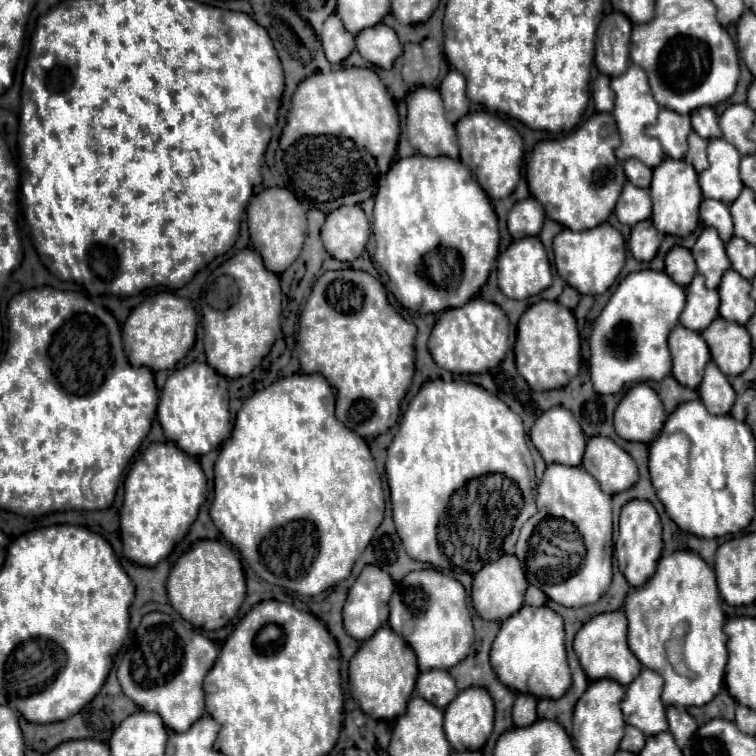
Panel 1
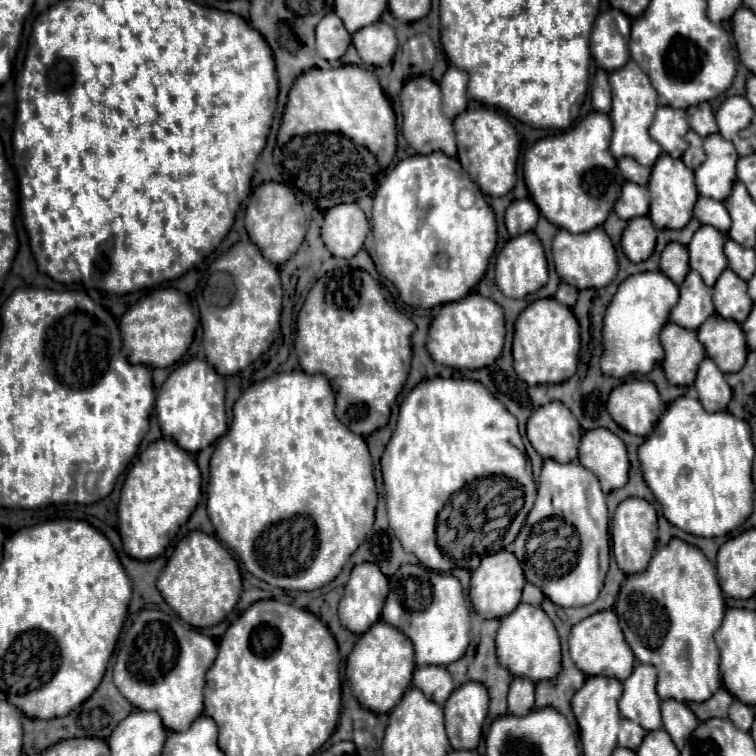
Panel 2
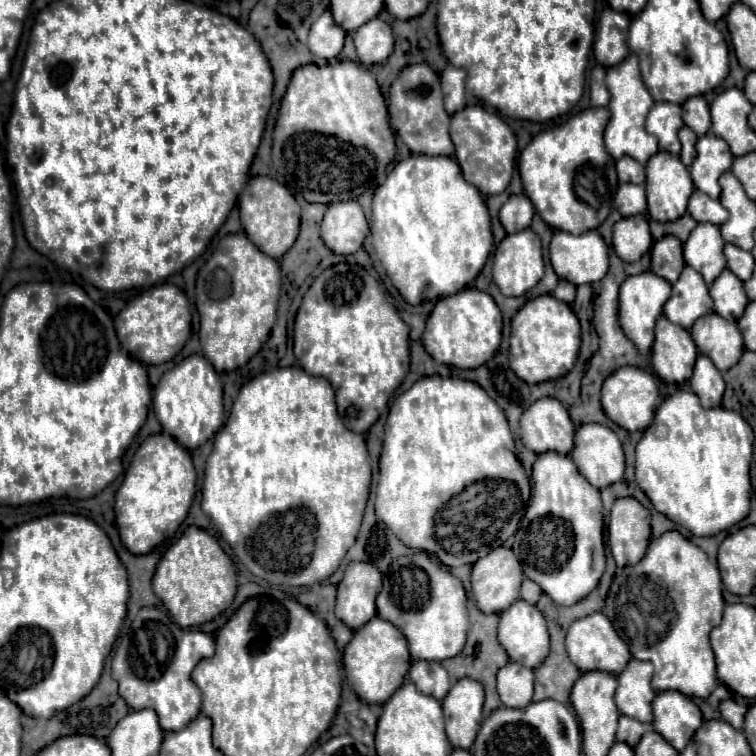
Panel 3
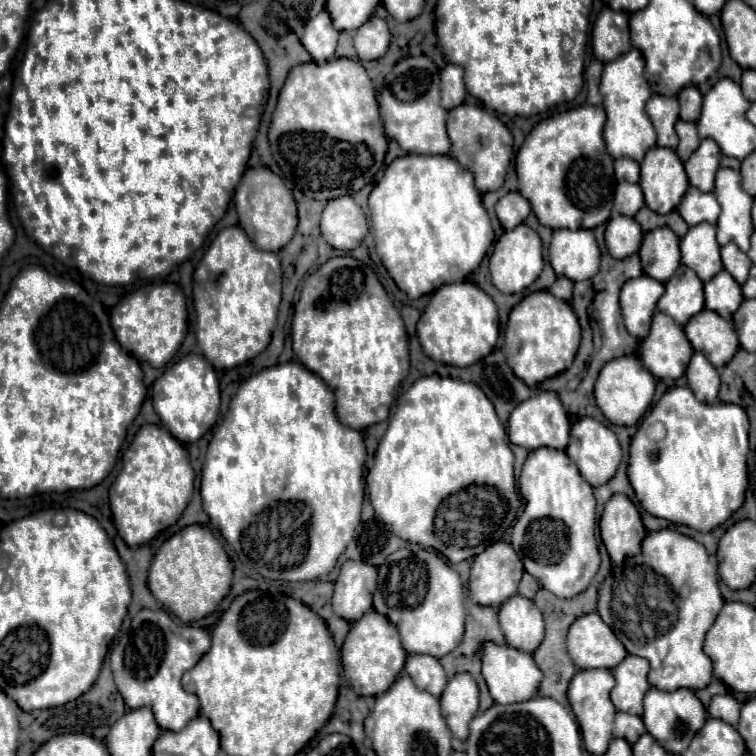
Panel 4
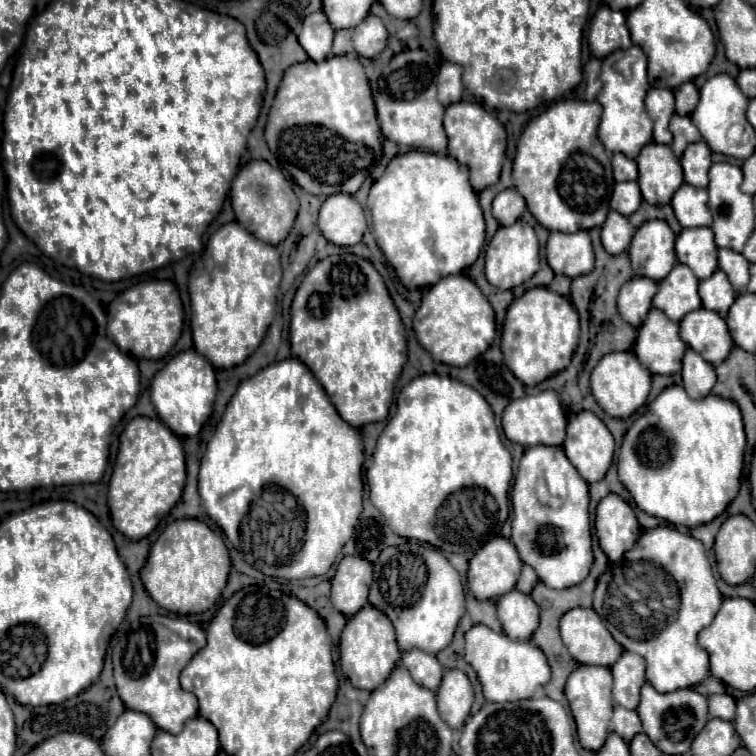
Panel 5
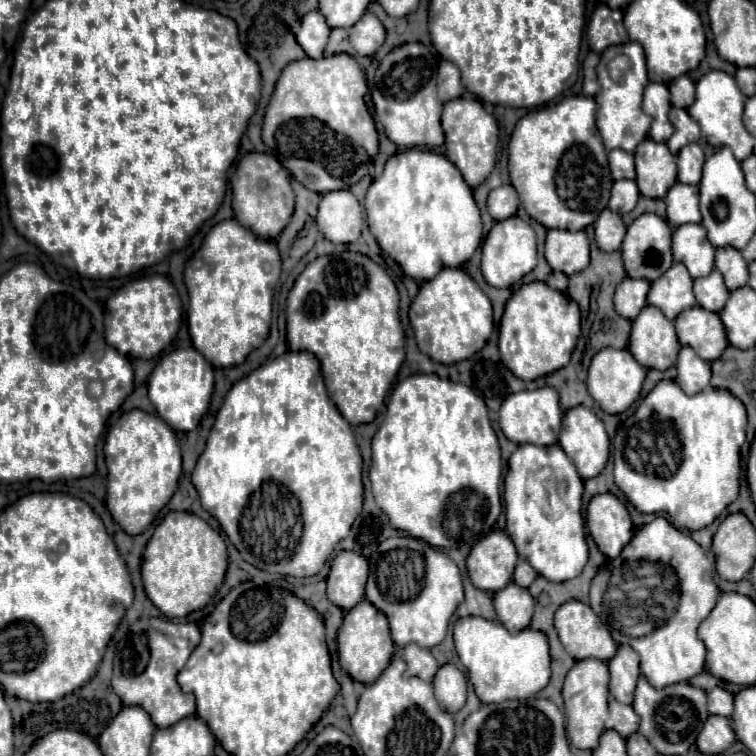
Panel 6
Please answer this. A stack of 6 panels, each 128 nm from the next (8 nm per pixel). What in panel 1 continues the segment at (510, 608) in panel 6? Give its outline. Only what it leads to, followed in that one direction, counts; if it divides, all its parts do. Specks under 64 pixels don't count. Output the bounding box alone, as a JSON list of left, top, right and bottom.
[490,606,572,700]

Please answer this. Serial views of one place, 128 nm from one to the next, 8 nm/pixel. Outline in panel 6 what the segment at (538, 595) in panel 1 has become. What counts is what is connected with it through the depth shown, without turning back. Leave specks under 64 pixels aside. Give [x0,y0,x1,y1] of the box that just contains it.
[514,560,538,588]

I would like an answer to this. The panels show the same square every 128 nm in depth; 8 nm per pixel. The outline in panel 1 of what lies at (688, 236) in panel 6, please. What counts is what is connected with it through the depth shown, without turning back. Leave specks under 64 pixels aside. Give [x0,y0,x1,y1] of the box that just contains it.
[692,228,730,288]

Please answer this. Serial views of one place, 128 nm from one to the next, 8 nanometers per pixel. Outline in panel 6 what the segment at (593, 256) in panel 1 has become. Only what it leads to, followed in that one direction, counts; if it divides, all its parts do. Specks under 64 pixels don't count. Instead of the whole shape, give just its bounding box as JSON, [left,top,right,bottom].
[544,230,590,276]

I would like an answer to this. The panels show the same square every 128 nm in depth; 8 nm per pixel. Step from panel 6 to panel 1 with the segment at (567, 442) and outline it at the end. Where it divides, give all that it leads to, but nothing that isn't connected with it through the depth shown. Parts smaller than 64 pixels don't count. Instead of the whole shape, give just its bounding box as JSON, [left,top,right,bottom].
[582,436,638,496]

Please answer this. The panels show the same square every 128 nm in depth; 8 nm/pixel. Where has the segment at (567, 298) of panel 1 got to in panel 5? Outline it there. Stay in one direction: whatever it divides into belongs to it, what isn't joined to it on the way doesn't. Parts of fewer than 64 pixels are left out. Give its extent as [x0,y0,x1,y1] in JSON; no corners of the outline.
[548,276,572,296]

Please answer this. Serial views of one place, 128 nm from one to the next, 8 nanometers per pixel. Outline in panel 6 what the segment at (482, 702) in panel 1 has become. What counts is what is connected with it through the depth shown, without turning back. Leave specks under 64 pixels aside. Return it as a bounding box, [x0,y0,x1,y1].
[434,664,466,714]

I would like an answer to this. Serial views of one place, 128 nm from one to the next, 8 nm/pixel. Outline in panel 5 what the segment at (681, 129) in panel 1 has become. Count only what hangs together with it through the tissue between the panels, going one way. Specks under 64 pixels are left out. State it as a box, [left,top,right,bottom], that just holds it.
[646,88,674,144]

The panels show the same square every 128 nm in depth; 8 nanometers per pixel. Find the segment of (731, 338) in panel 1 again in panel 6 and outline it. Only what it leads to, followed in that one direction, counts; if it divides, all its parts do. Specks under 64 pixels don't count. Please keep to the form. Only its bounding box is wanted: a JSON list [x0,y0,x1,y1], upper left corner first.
[674,306,728,360]

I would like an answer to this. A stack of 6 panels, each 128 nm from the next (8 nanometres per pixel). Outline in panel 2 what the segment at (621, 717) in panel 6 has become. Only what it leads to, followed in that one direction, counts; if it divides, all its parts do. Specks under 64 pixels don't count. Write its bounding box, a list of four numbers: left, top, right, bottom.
[618,718,646,750]

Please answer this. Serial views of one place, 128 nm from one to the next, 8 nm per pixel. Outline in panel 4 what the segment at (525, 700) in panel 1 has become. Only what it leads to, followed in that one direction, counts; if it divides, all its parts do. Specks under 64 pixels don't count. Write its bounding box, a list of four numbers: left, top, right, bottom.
[482,642,542,704]

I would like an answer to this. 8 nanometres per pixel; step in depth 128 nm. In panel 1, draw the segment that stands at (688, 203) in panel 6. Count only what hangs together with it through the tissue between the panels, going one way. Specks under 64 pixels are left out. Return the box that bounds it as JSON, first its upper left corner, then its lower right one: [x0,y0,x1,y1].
[700,200,734,242]

